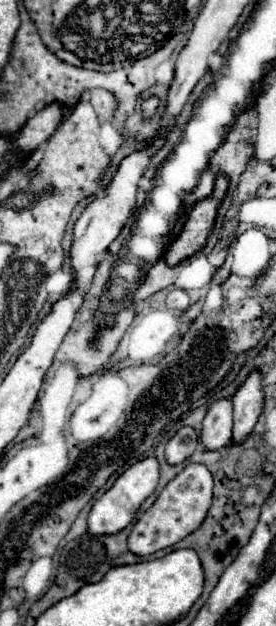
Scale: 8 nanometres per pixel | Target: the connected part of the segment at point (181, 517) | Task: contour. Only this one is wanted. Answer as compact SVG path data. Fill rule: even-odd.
M195 462L187 464L163 488L163 492L157 496L155 504L151 508L147 508L147 512L135 522L135 526L127 538L129 550L137 556L147 556L157 550L169 548L169 546L177 544L179 540L183 540L185 536L189 536L191 532L195 532L203 524L203 520L211 508L211 492L213 492L211 472L203 464L195 464Z

